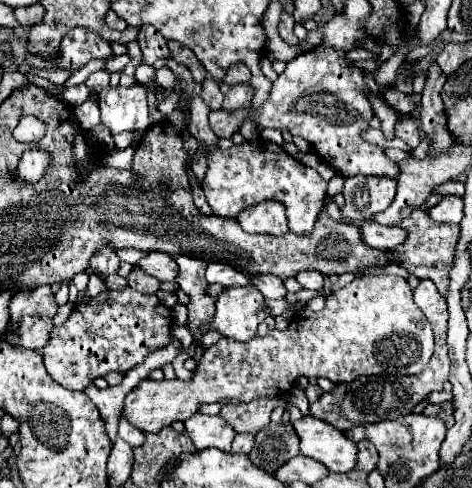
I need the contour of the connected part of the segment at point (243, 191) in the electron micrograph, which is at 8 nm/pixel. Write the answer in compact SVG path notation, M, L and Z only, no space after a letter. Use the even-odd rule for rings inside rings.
M246 140L240 146L212 152L212 156L208 156L202 190L212 212L220 218L236 218L242 208L264 200L278 200L286 208L288 228L298 236L312 232L326 200L326 182L322 176L286 154L282 146L266 140Z

